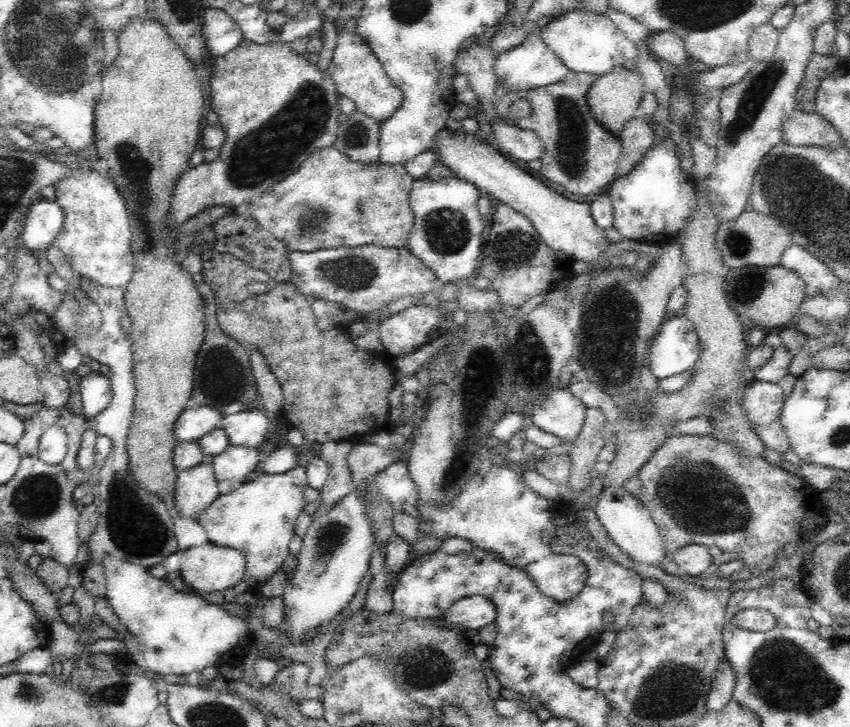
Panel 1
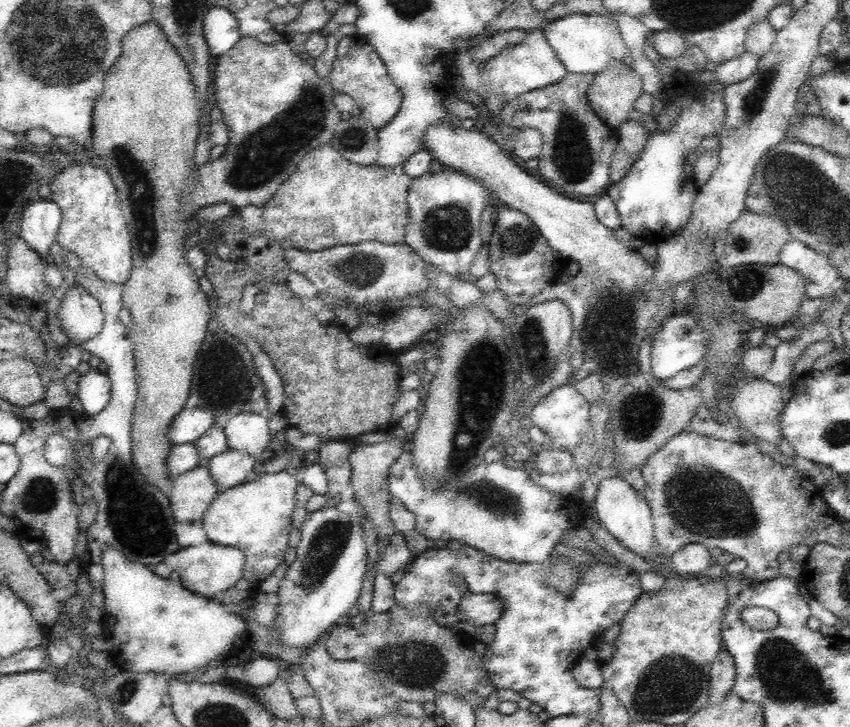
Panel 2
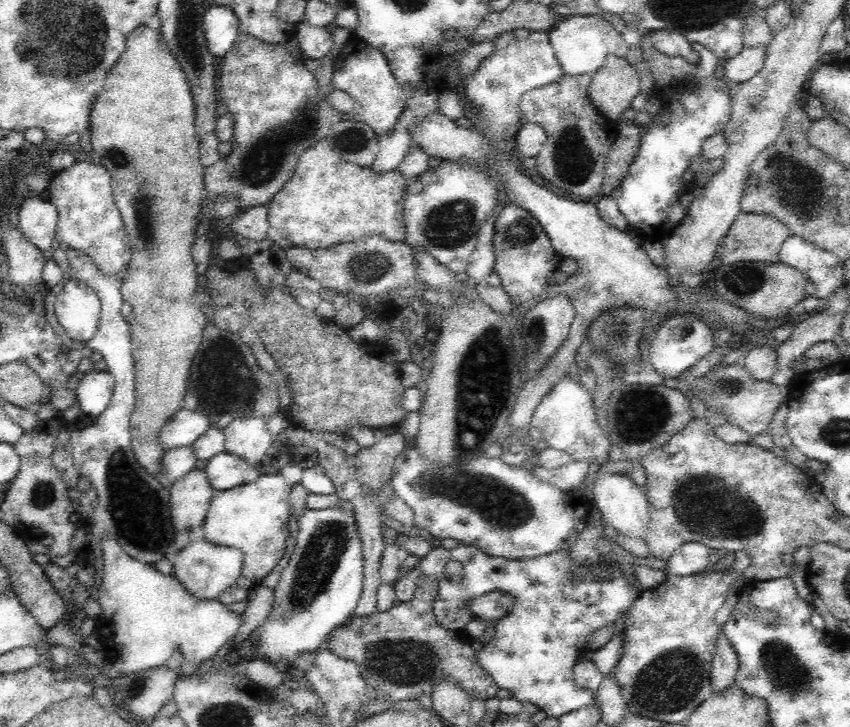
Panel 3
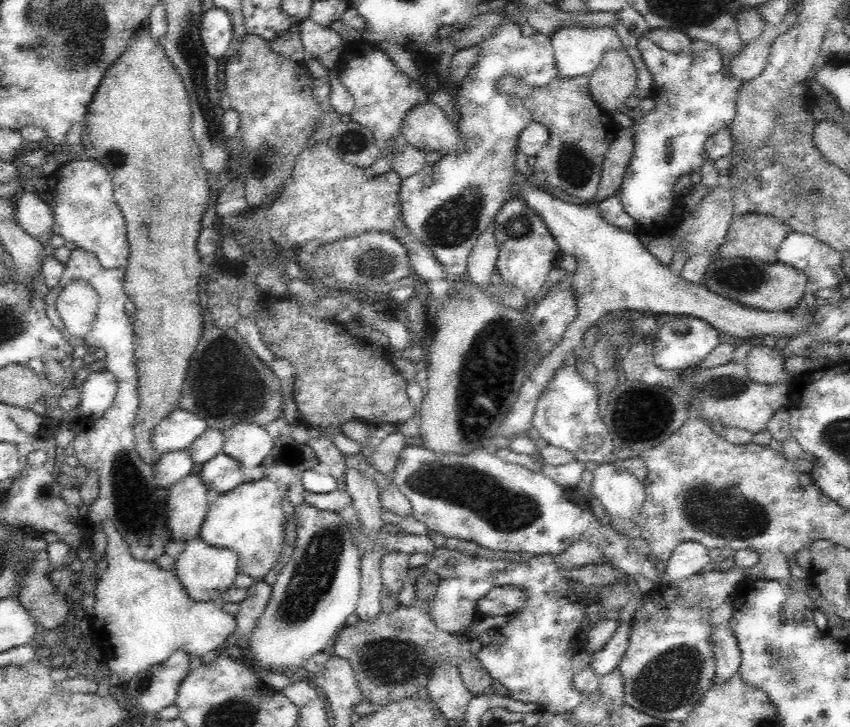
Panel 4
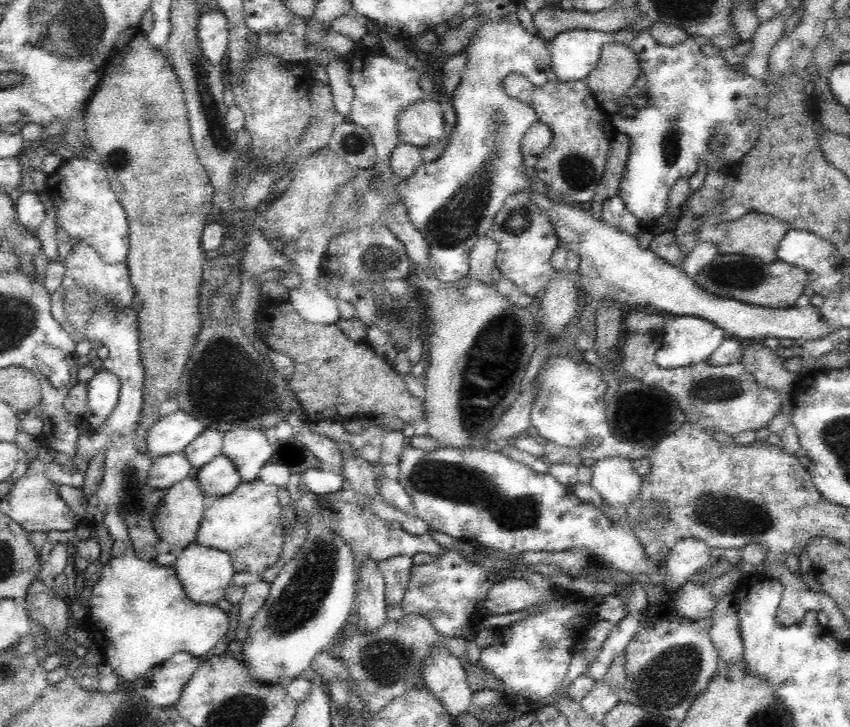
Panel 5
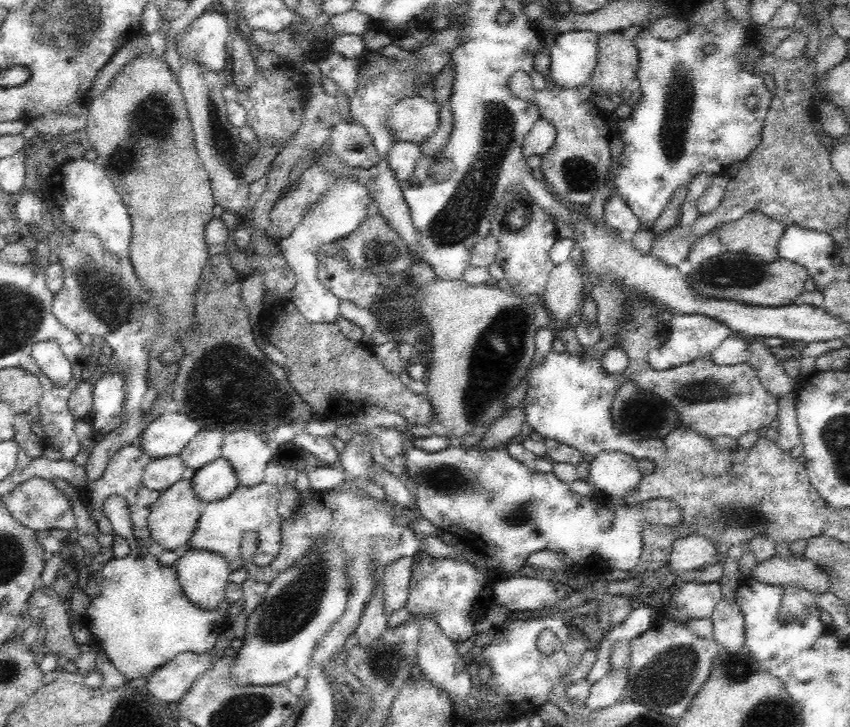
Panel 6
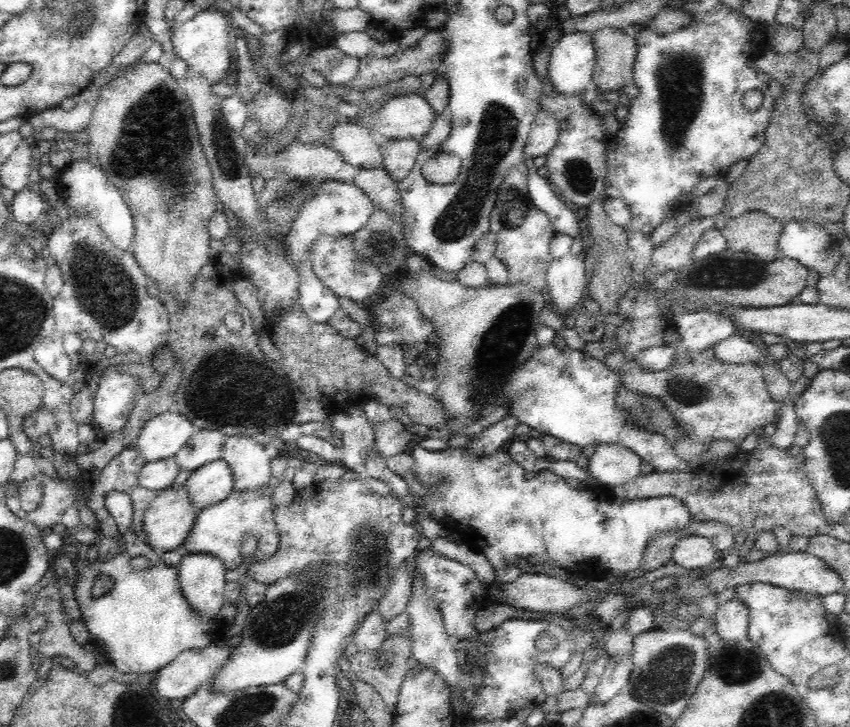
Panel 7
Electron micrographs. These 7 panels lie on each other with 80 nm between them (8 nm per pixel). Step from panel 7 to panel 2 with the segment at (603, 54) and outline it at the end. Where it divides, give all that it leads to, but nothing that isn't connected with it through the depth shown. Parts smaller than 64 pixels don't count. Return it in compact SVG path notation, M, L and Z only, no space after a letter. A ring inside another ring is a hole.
M610 60L607 68L594 75L594 81L587 90L589 105L594 109L597 117L610 128L618 129L620 124L628 120L628 114L634 110L634 101L643 92L641 77L620 60Z

